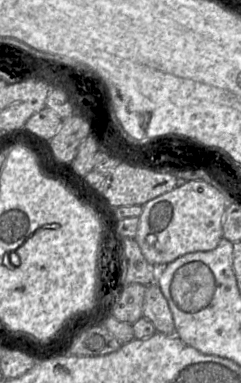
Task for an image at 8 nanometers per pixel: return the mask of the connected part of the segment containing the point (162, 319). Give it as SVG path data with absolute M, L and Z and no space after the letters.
M155 282L146 287L143 317L152 322L157 332L175 335L174 320L168 302Z

